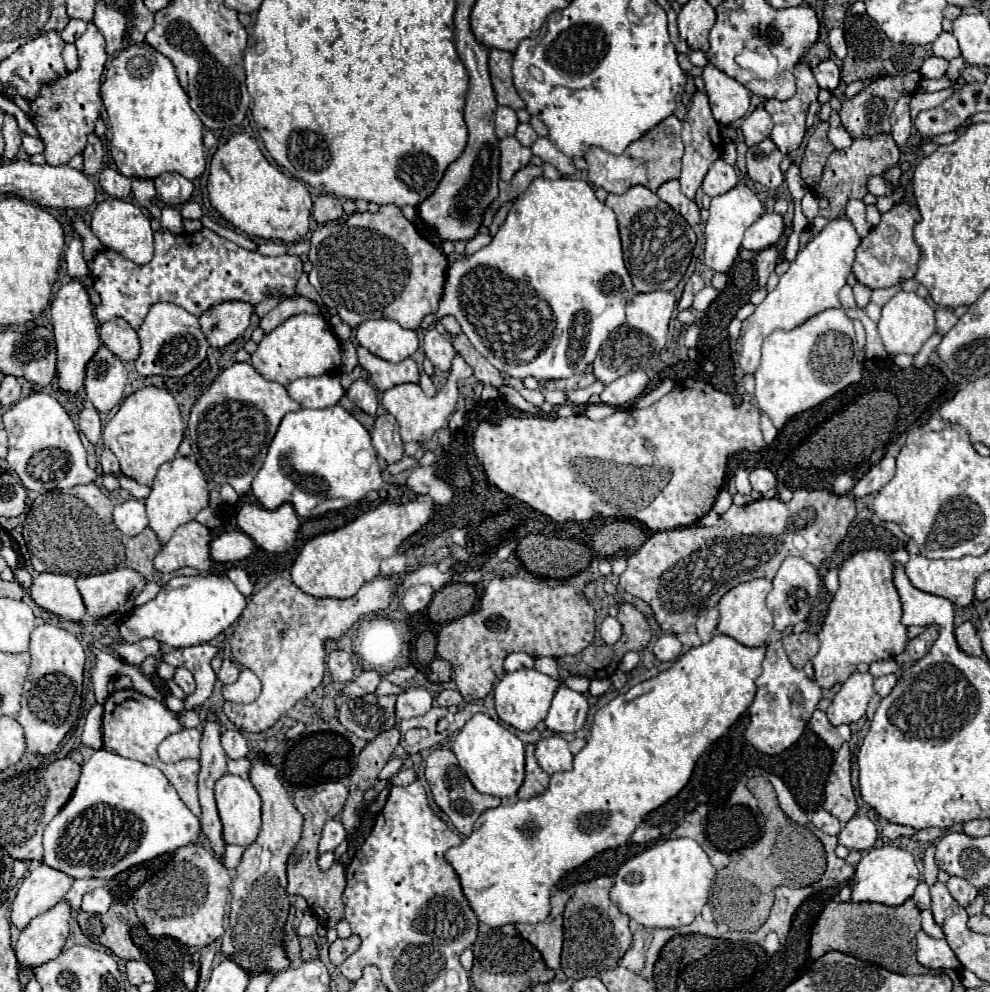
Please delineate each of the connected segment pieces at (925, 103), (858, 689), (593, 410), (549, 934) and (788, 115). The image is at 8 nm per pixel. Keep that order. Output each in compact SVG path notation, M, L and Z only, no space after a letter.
M959 83L953 85L951 89L945 89L945 91L937 91L937 93L915 93L915 95L911 95L911 117L915 119L921 111L941 105L953 93L955 87L959 87Z
M853 673L839 689L839 693L833 697L827 717L833 725L843 723L855 723L859 721L865 711L867 703L873 697L873 677L871 673Z
M599 403L599 405L587 405L585 417L589 417L589 419L605 419L607 415L611 415L615 411L619 411L619 409L613 409L611 405L603 405L603 403Z
M555 891L551 897L551 913L545 921L535 925L515 925L517 931L541 951L549 969L561 967L561 945L563 945L563 909L569 901L567 891Z
M799 63L795 67L795 79L797 79L797 93L787 101L775 101L769 99L765 103L765 111L773 117L773 133L771 141L779 147L783 155L795 151L805 135L805 117L809 111L809 105L817 99L819 85L813 77L813 71L809 65Z

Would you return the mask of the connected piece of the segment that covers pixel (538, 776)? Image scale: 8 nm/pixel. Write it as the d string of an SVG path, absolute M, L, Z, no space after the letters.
M529 743L527 745L527 765L525 765L525 781L517 793L519 799L531 799L541 795L547 787L549 787L549 775L545 771L541 771L541 767L537 765L535 759L535 745Z

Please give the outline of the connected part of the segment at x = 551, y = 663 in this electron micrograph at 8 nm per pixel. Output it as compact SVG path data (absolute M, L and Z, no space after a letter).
M538 657L535 660L535 669L543 672L554 679L560 679L559 669L555 658Z

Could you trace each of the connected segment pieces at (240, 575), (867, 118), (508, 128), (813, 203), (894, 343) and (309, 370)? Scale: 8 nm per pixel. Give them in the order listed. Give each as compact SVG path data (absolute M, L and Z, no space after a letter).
M231 567L231 569L227 571L227 577L237 585L237 589L239 589L245 597L249 597L249 595L253 593L253 583L249 581L249 575L247 575L245 569L241 569L241 567Z
M911 71L903 77L879 77L879 79L875 79L861 93L857 93L855 97L843 101L843 107L839 111L843 127L853 137L871 137L871 135L877 135L877 133L891 133L889 115L893 113L895 101L905 93L913 93L917 89L919 79L921 79L921 75L917 71Z
M497 107L497 113L495 113L495 135L499 139L507 137L507 135L515 135L515 129L517 129L519 121L517 121L517 115L511 107Z
M806 193L801 201L803 205L804 214L809 222L813 221L819 213L819 207L817 207L817 197L815 193Z
M899 291L895 297L889 299L889 303L883 307L881 321L877 323L879 335L883 339L883 345L887 353L893 357L897 353L907 353L907 355L917 355L923 343L935 333L935 309L915 293L905 293Z
M301 313L301 315L289 317L285 323L281 323L277 329L273 329L263 337L257 351L251 355L251 365L265 379L277 381L281 385L291 385L295 379L301 379L301 377L335 373L341 367L339 339L331 331L323 315Z

